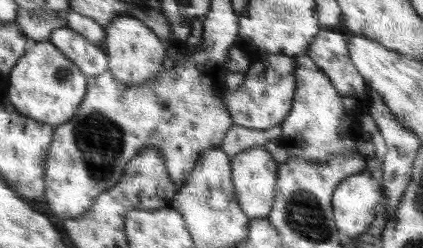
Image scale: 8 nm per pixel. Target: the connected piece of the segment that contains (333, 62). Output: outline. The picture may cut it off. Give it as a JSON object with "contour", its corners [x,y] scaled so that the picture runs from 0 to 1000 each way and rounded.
{"contour":[[[785,117],[752,133],[738,177],[719,210],[728,222],[742,258],[775,306],[794,371],[804,379],[804,395],[813,435],[835,468],[853,452],[865,452],[875,411],[887,387],[884,363],[870,347],[863,315],[856,310],[851,286],[837,266],[835,238],[825,222],[825,181],[818,137],[794,129]]]}

